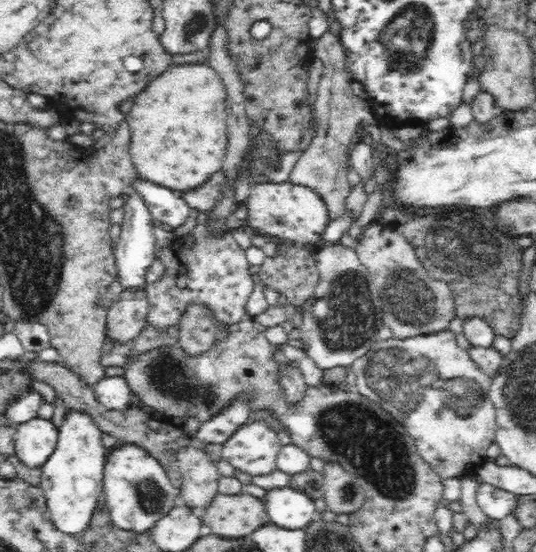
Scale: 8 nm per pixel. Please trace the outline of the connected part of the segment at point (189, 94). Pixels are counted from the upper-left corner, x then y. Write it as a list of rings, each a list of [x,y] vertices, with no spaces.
[[[204,63],[169,66],[133,99],[134,104],[126,115],[132,130],[131,158],[139,177],[184,195],[222,170],[228,144],[225,92],[219,76],[209,66]]]

